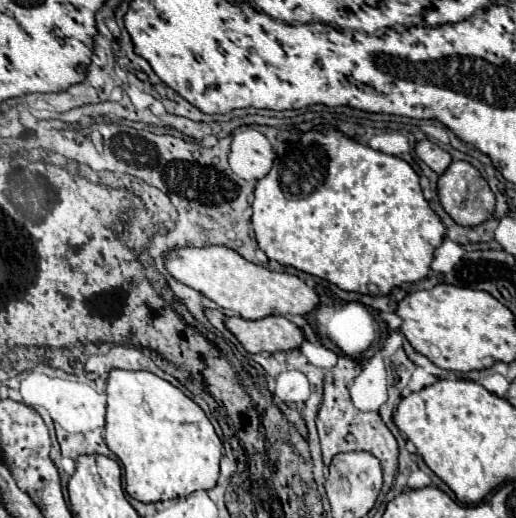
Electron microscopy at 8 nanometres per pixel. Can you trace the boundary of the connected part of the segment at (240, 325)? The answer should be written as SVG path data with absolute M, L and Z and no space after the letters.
M227 317L227 329L241 341L249 353L277 353L299 349L305 341L303 331L287 317L263 317L247 321L241 317Z

